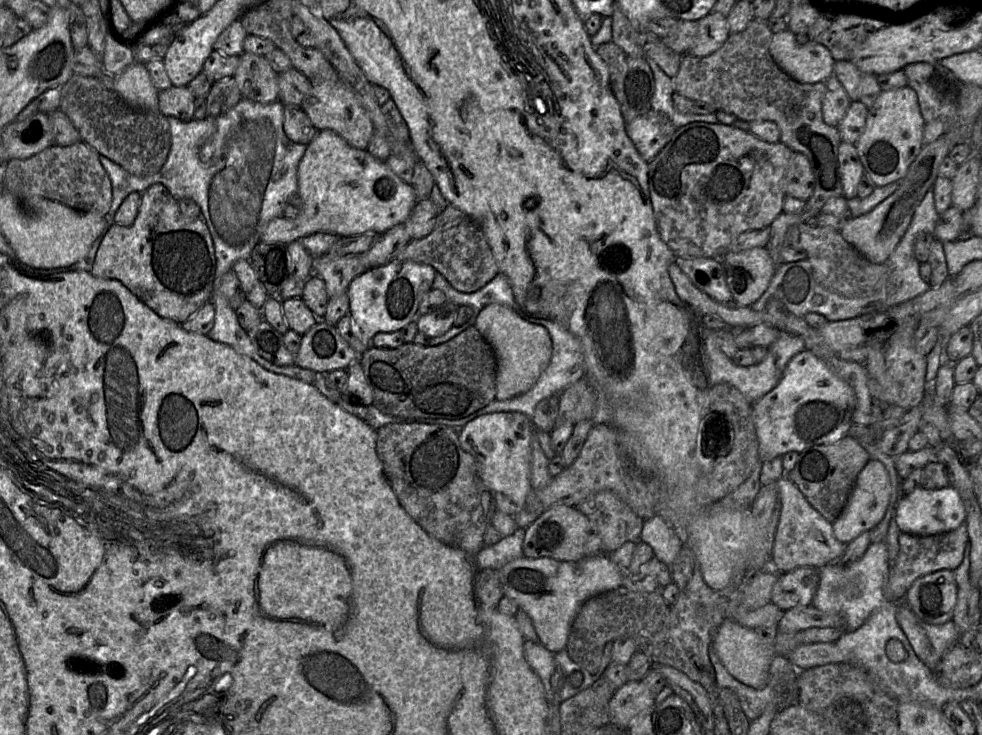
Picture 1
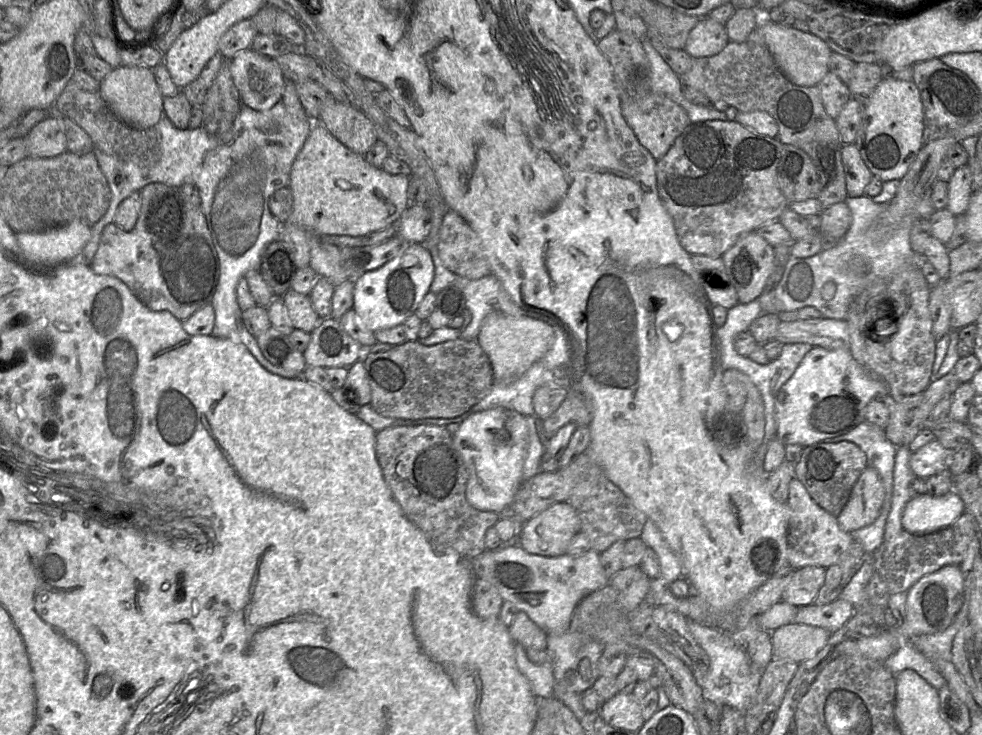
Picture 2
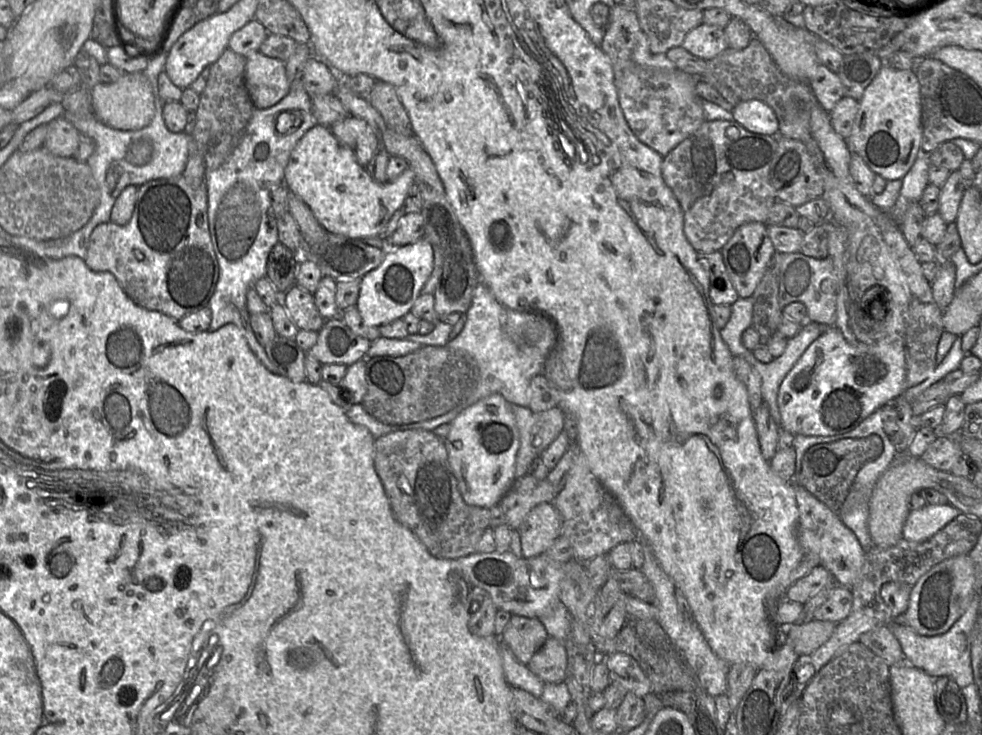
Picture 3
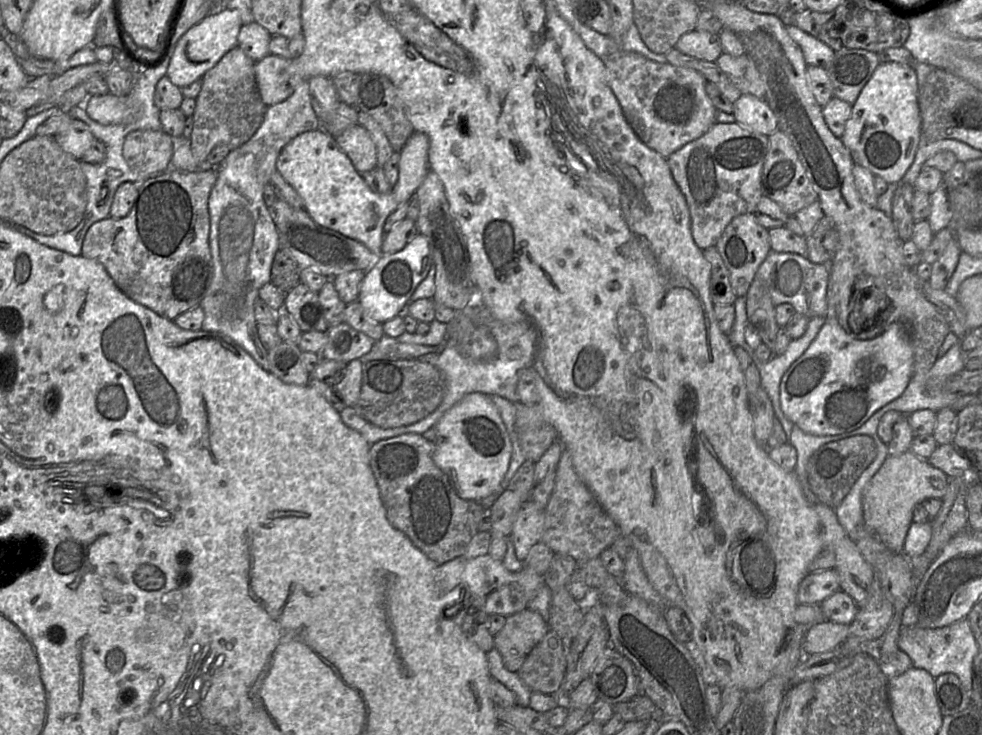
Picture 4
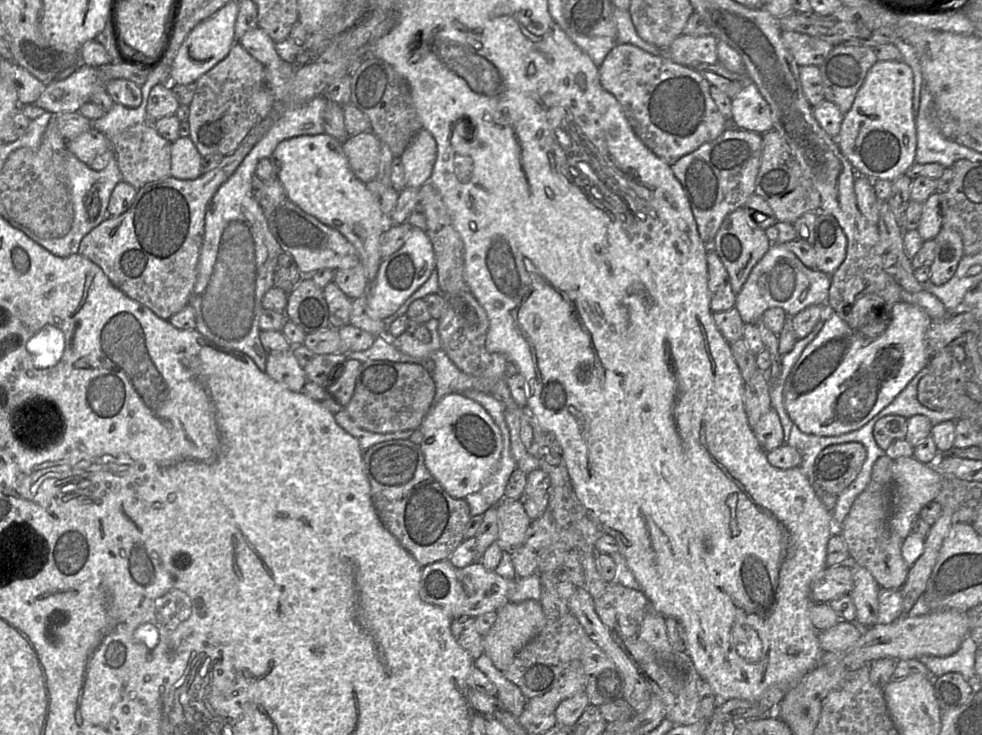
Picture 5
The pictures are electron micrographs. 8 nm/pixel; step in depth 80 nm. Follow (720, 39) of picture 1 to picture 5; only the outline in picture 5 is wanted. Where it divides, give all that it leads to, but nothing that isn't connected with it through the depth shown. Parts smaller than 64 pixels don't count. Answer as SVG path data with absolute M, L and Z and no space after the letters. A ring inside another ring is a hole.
M682 34L669 46L672 62L686 67L700 63L716 64L718 39L714 35L691 36Z

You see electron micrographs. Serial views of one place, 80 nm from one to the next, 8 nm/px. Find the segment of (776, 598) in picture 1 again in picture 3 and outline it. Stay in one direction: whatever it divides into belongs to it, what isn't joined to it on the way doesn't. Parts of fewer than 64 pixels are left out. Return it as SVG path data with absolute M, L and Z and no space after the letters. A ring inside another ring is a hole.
M817 566L788 588L786 599L805 604L824 587L830 585L833 579L833 575L825 567Z

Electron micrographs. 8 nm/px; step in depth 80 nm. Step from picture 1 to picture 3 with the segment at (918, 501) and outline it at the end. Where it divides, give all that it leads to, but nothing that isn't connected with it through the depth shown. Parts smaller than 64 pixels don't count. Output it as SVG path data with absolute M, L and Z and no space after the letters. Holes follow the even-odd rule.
M950 503L926 504L921 509L913 509L905 521L903 538L913 542L923 542L935 535L960 513L960 510Z

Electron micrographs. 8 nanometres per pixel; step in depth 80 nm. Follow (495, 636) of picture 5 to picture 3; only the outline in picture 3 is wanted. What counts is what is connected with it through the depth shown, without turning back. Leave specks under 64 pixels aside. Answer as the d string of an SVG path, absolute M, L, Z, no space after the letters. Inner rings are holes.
M512 615L499 640L511 649L519 662L527 665L547 638L546 628L539 619Z

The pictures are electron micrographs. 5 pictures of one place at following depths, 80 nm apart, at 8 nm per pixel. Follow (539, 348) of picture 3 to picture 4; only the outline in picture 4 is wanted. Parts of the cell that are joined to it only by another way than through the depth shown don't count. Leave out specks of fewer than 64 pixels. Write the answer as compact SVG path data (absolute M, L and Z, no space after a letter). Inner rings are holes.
M490 317L490 332L497 343L497 355L488 361L476 361L461 355L452 345L447 345L440 353L429 353L414 359L429 362L443 373L446 380L444 397L439 406L431 414L421 421L397 428L383 429L377 427L360 417L353 407L345 407L340 411L342 421L349 428L360 433L364 439L373 445L377 441L393 438L402 434L423 434L434 427L443 414L464 396L471 393L483 393L486 395L498 395L513 403L519 402L517 394L518 372L521 369L532 367L537 347L537 331L528 322L506 324Z

